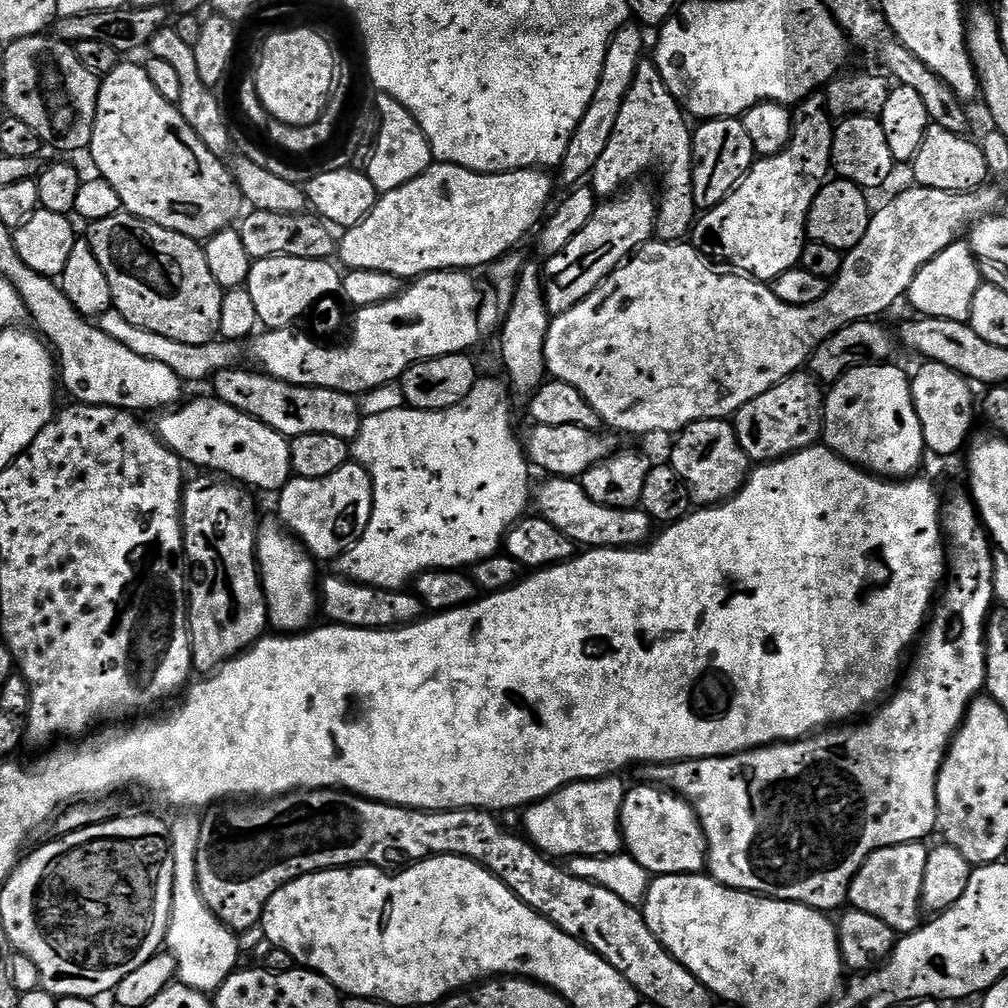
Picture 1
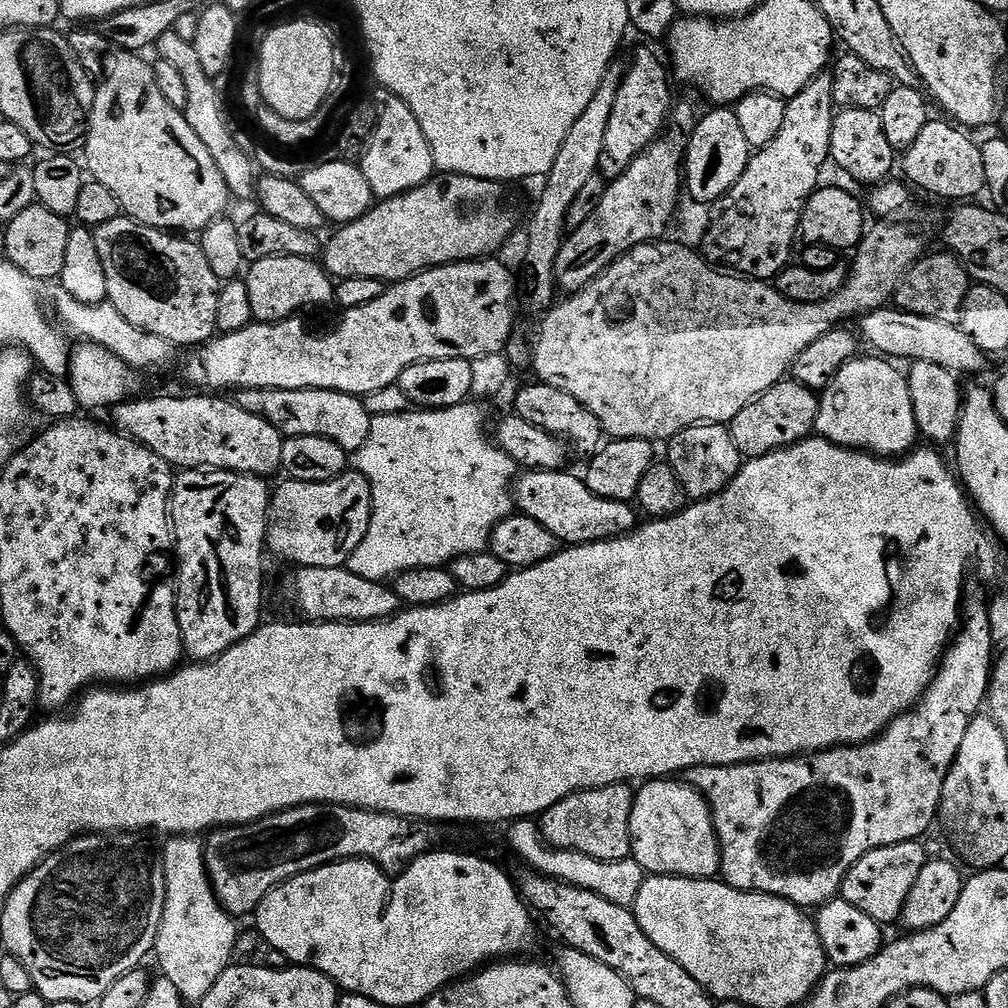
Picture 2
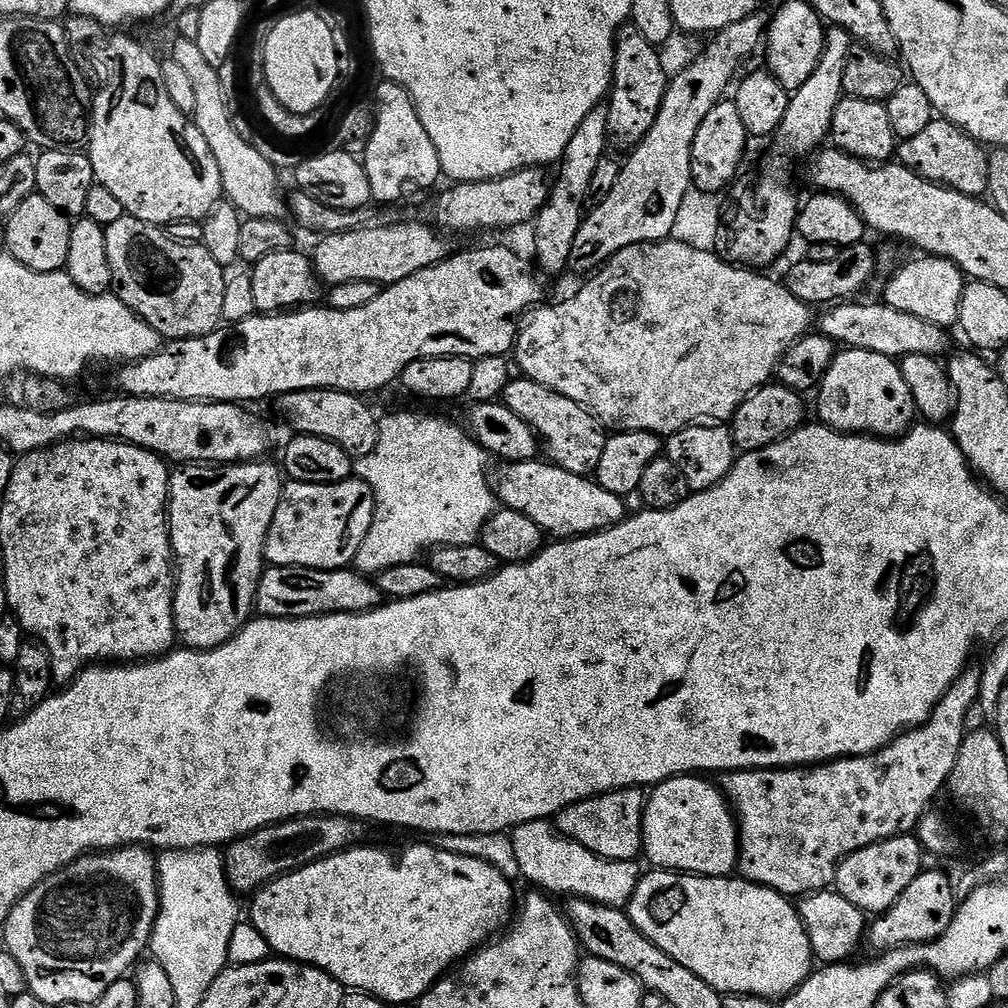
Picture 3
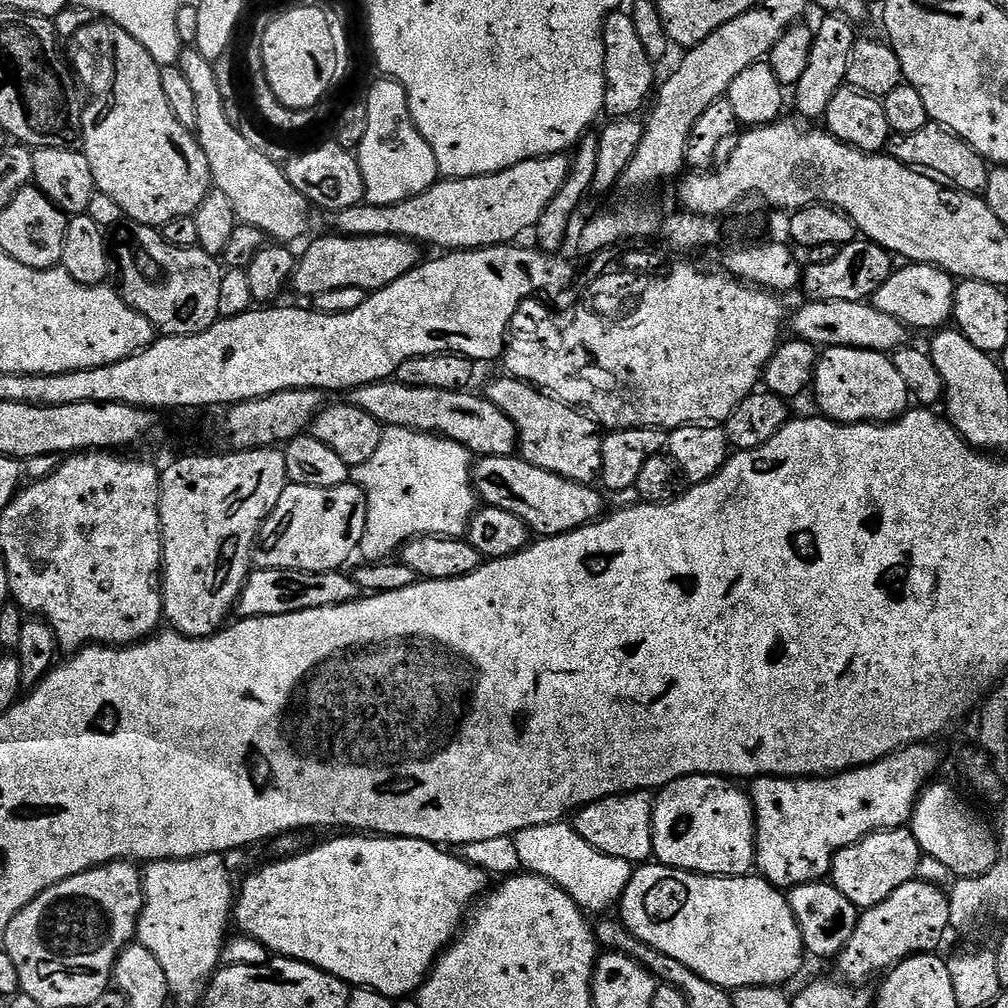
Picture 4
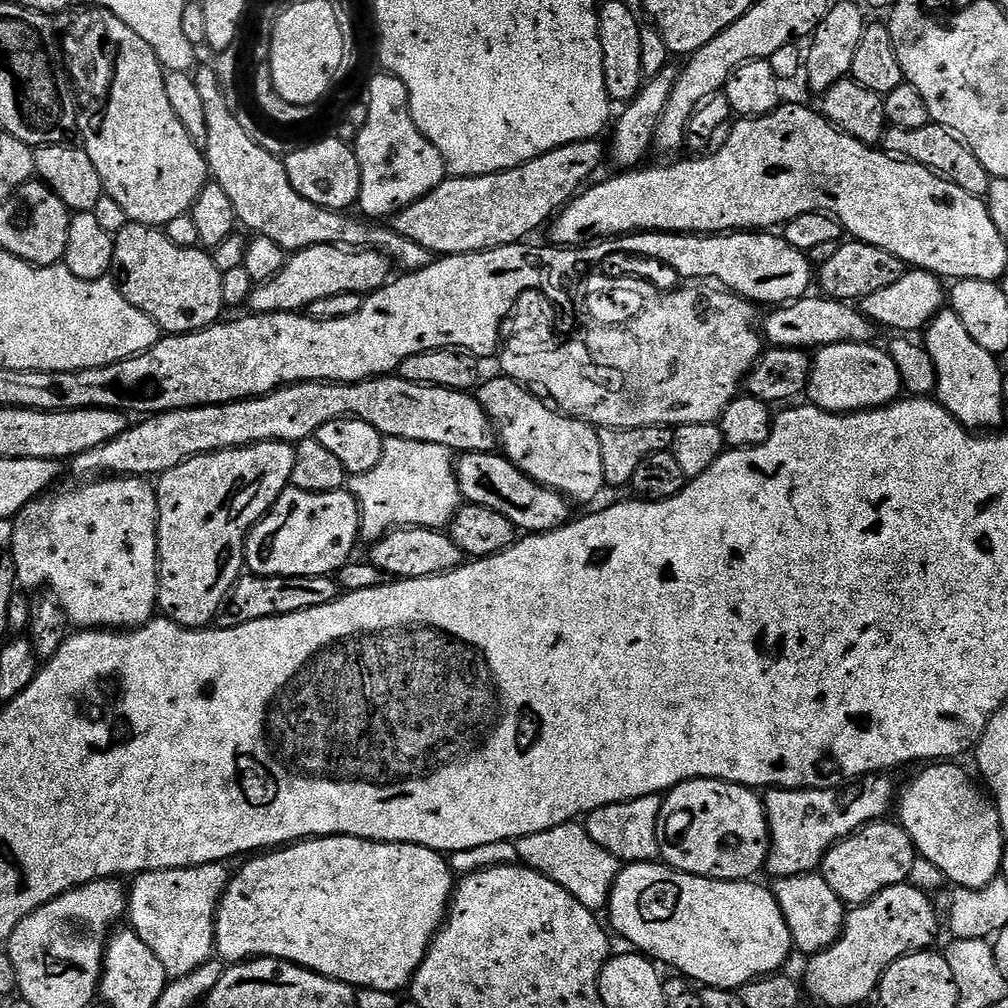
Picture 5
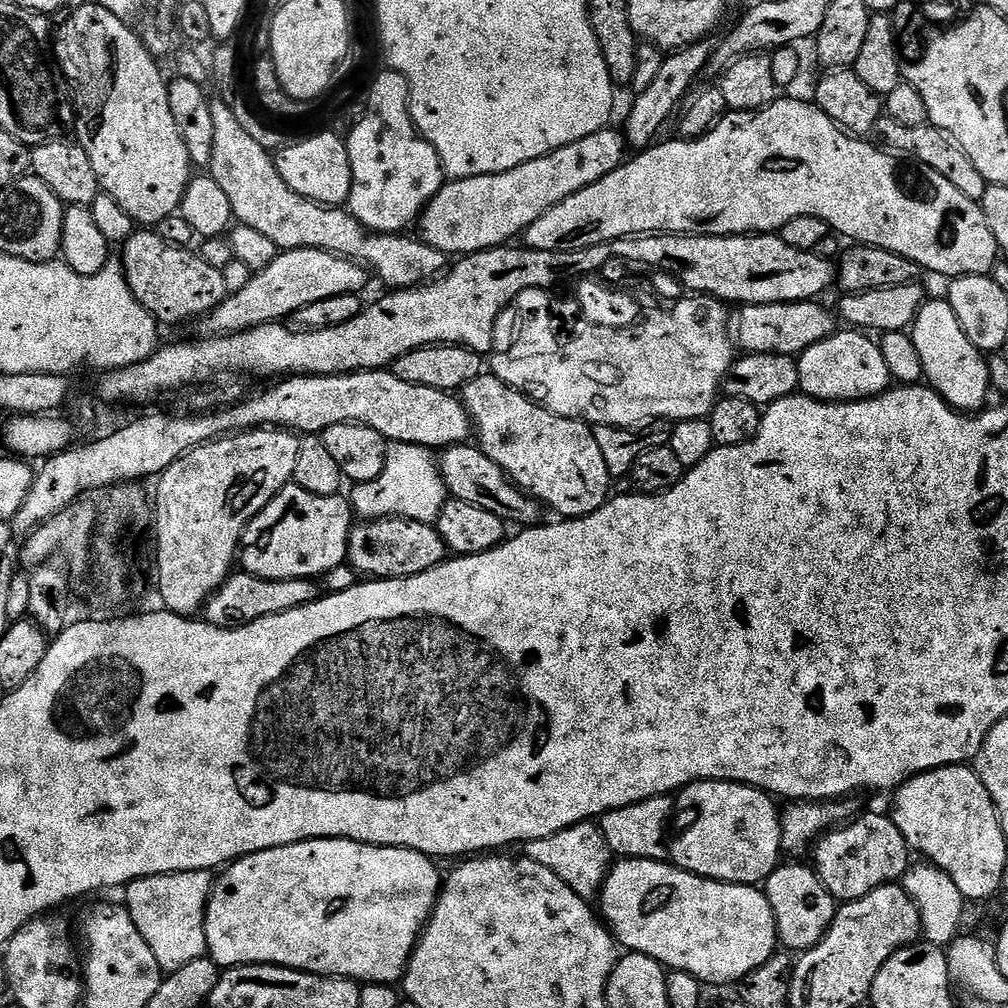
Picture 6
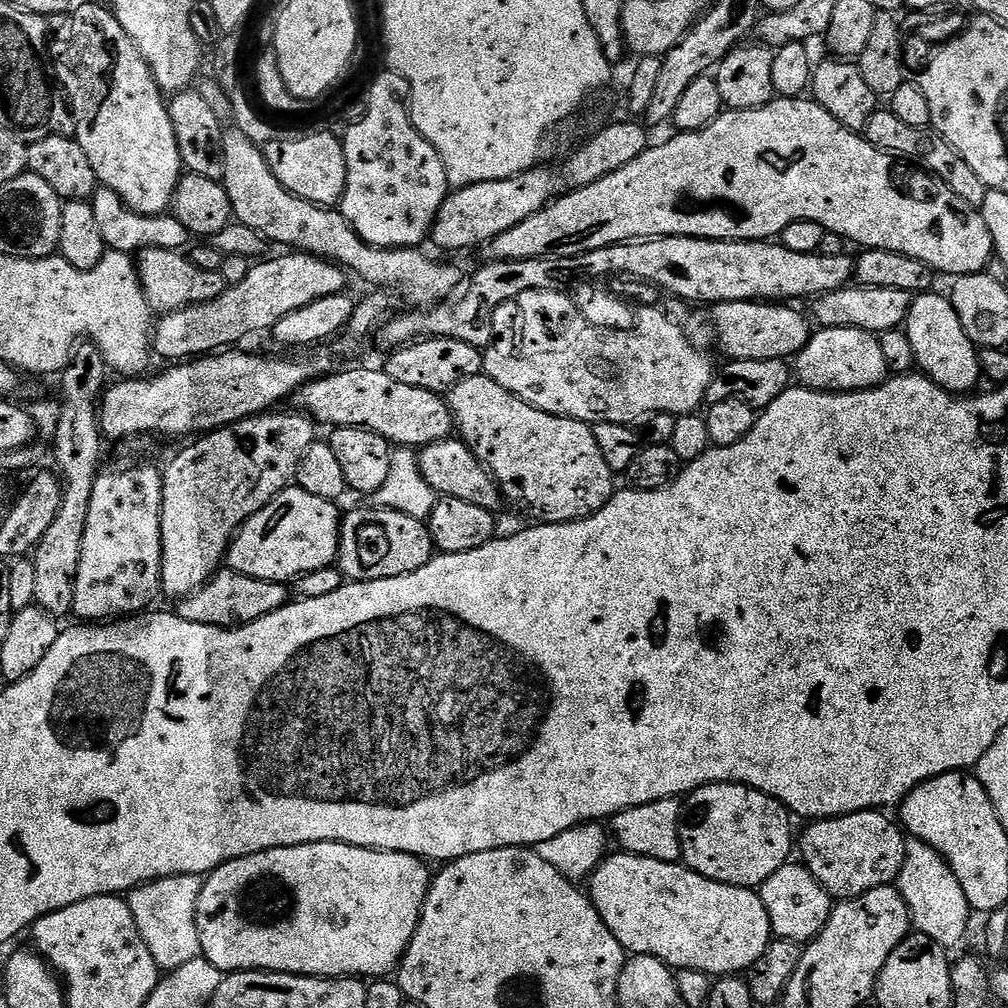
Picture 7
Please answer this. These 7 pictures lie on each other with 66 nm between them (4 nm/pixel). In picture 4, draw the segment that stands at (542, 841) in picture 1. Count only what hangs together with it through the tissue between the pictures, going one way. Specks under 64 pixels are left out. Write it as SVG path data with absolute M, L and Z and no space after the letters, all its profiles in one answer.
M651 791L624 792L620 796L602 798L579 809L574 816L574 827L594 850L610 854L610 858L626 858L633 866L643 865L653 859L652 854L652 806Z

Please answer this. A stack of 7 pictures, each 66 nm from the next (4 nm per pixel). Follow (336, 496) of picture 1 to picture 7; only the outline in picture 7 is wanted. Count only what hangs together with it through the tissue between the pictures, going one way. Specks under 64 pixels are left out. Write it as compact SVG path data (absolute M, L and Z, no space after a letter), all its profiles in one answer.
M289 486L279 492L262 510L258 510L258 514L254 514L245 524L240 525L240 531L232 537L232 543L228 546L228 555L226 564L231 571L241 572L250 578L262 578L270 582L278 582L279 584L288 584L295 581L296 577L304 576L308 572L314 570L322 570L323 568L333 567L337 563L340 555L340 522L342 519L341 509L336 509L337 505L333 501L326 498L317 498L314 494L306 494L306 490L302 490L299 486Z

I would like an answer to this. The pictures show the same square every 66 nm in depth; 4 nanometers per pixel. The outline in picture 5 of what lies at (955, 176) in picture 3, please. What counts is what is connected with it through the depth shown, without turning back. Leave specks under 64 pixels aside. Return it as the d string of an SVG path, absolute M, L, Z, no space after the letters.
M928 123L918 130L902 130L889 127L882 141L883 151L899 158L907 160L910 164L921 164L924 168L931 168L933 172L944 177L954 186L966 190L966 194L974 194L981 198L987 197L993 177L988 175L986 166L974 158L967 142L954 130L950 130L941 124Z

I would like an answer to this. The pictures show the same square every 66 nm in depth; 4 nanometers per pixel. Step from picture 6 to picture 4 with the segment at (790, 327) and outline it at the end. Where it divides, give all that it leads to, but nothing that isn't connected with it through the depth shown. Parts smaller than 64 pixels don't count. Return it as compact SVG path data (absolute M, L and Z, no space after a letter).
M821 300L804 302L804 305L797 310L796 317L793 320L791 317L790 328L796 331L793 332L795 339L810 342L820 350L826 348L861 348L871 352L891 354L905 347L909 343L908 336L910 336L910 329L902 322L898 322L898 318L890 318L890 314L882 314L882 310L878 310L870 302L822 302Z

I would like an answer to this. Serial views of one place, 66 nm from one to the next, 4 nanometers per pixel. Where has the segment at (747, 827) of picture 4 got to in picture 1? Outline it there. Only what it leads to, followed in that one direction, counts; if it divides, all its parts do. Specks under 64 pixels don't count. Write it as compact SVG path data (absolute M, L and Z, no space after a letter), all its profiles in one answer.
M640 782L637 788L629 787L622 802L620 834L627 855L633 856L638 866L642 866L653 877L690 876L705 871L708 863L708 843L700 819L692 805L671 790L665 790L651 782Z

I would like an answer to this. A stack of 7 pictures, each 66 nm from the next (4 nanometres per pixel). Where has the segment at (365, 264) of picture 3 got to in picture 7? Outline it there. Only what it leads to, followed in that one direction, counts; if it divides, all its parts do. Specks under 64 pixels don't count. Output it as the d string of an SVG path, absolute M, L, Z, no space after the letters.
M292 250L284 255L288 256L253 263L242 282L227 285L224 292L210 302L163 313L154 324L155 355L157 352L168 360L164 362L187 362L231 349L255 332L271 333L272 327L282 322L286 314L294 314L294 310L302 310L302 306L310 306L310 302L318 302L318 298L345 291L346 272L339 264L303 250Z

